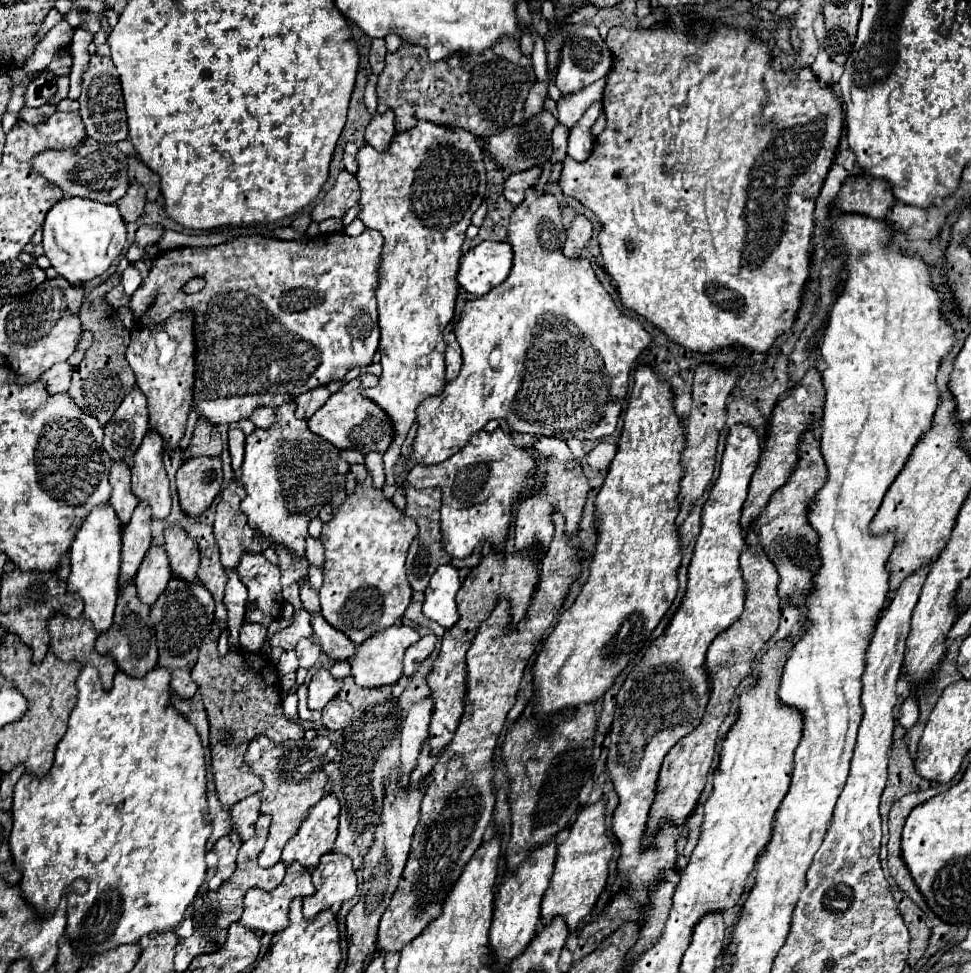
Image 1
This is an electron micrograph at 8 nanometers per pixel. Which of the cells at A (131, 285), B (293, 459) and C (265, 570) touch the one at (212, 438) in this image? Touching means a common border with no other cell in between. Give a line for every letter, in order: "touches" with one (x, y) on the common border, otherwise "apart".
A: apart
B: apart
C: apart

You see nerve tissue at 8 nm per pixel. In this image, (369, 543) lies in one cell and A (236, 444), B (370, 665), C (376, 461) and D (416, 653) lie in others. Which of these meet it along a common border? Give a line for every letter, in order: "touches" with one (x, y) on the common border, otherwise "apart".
A: apart
B: touches (377, 633)
C: touches (372, 483)
D: apart

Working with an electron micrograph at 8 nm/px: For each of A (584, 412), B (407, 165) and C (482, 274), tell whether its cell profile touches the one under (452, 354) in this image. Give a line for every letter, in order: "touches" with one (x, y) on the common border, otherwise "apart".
A: touches (461, 354)
B: touches (444, 351)
C: apart

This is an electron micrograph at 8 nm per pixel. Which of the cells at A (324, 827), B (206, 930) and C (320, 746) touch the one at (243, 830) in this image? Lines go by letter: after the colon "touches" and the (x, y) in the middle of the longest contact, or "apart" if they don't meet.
A: apart
B: touches (253, 831)
C: touches (260, 803)

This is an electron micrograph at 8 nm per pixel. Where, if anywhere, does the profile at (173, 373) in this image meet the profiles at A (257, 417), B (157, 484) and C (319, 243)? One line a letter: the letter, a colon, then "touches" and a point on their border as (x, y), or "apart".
A: apart
B: touches (160, 437)
C: touches (193, 342)

